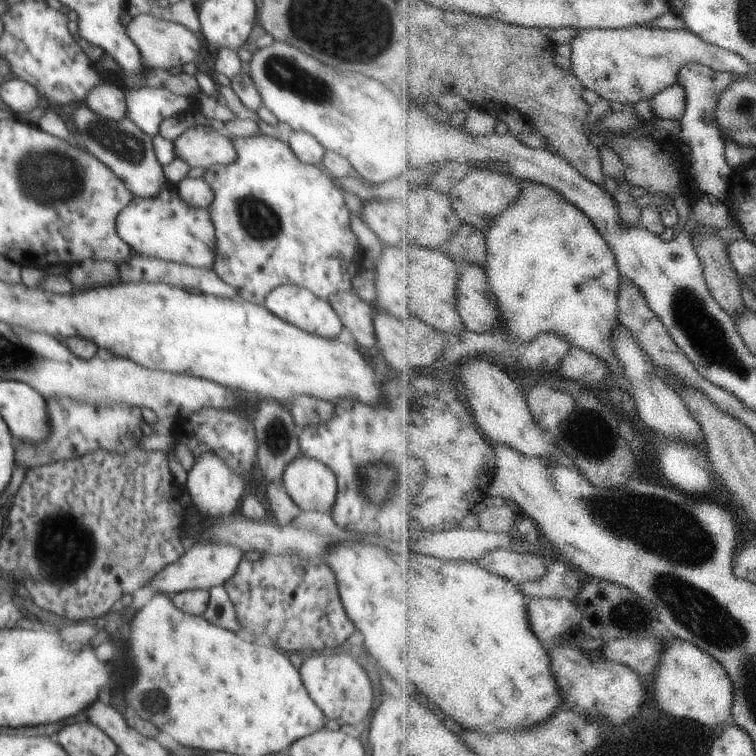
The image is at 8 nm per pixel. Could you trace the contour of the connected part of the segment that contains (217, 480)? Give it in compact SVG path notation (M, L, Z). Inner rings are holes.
M204 454L196 464L194 468L188 472L188 492L196 504L196 508L200 512L204 512L206 516L212 516L212 518L224 518L224 516L230 516L236 506L238 506L238 500L242 498L244 494L244 478L236 472L232 472L226 462L216 454Z

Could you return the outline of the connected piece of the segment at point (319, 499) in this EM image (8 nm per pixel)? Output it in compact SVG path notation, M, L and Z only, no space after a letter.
M306 455L296 457L285 466L280 481L302 511L330 514L338 492L337 478L331 466Z

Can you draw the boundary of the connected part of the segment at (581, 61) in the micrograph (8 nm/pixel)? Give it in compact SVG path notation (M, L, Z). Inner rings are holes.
M636 26L630 30L589 30L578 31L570 40L571 45L571 69L582 81L585 90L596 90L605 100L619 101L621 104L640 104L642 100L652 100L660 94L664 94L668 88L676 86L680 82L680 70L689 64L704 64L720 72L731 72L736 76L752 75L753 68L750 62L732 50L724 50L720 46L714 46L712 42L706 42L700 34L694 34L686 27L682 30L660 30L645 26Z

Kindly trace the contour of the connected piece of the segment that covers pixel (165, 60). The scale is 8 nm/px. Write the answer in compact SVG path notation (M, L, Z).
M141 13L138 16L132 16L131 21L126 26L126 34L130 34L130 40L136 42L138 50L140 50L140 60L143 64L148 64L152 68L161 68L168 72L171 68L181 68L184 64L190 64L190 62L196 62L200 50L202 50L202 41L205 44L201 35L184 28L182 24L178 22L171 22L164 20L164 18L154 18L154 16Z

